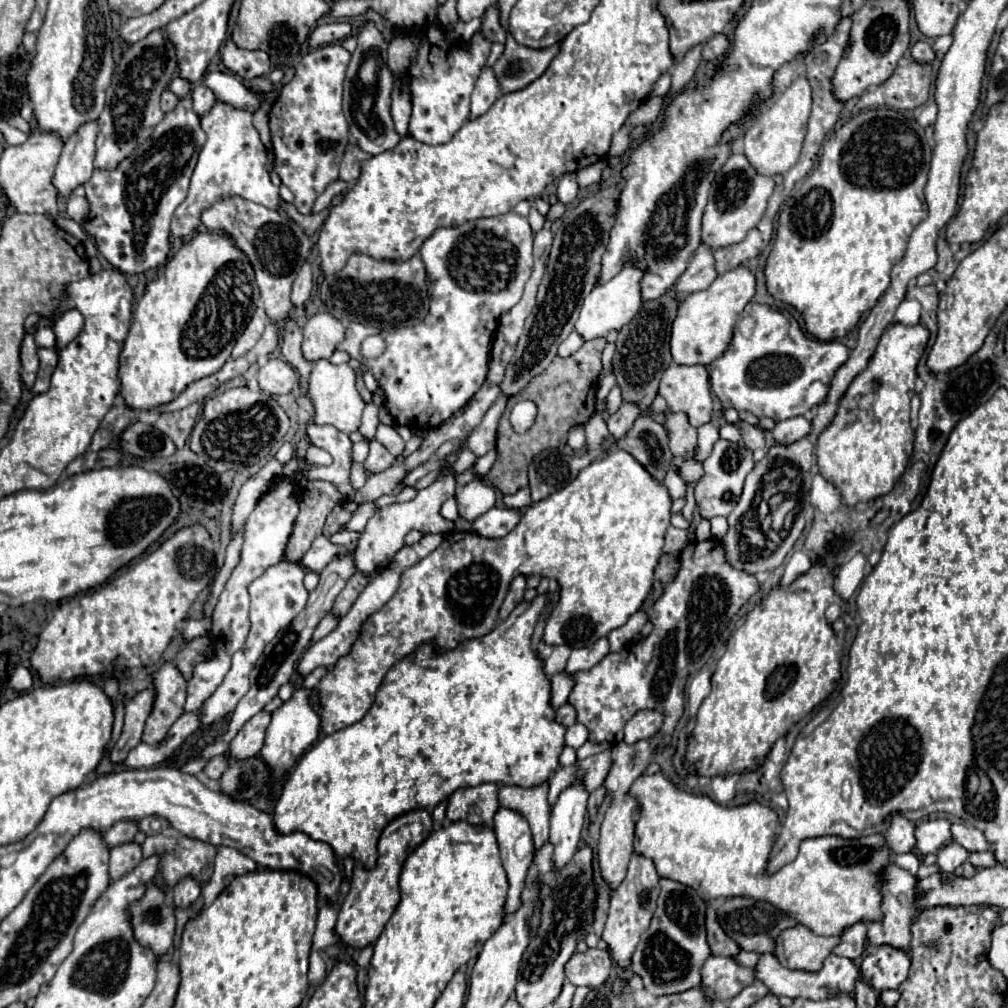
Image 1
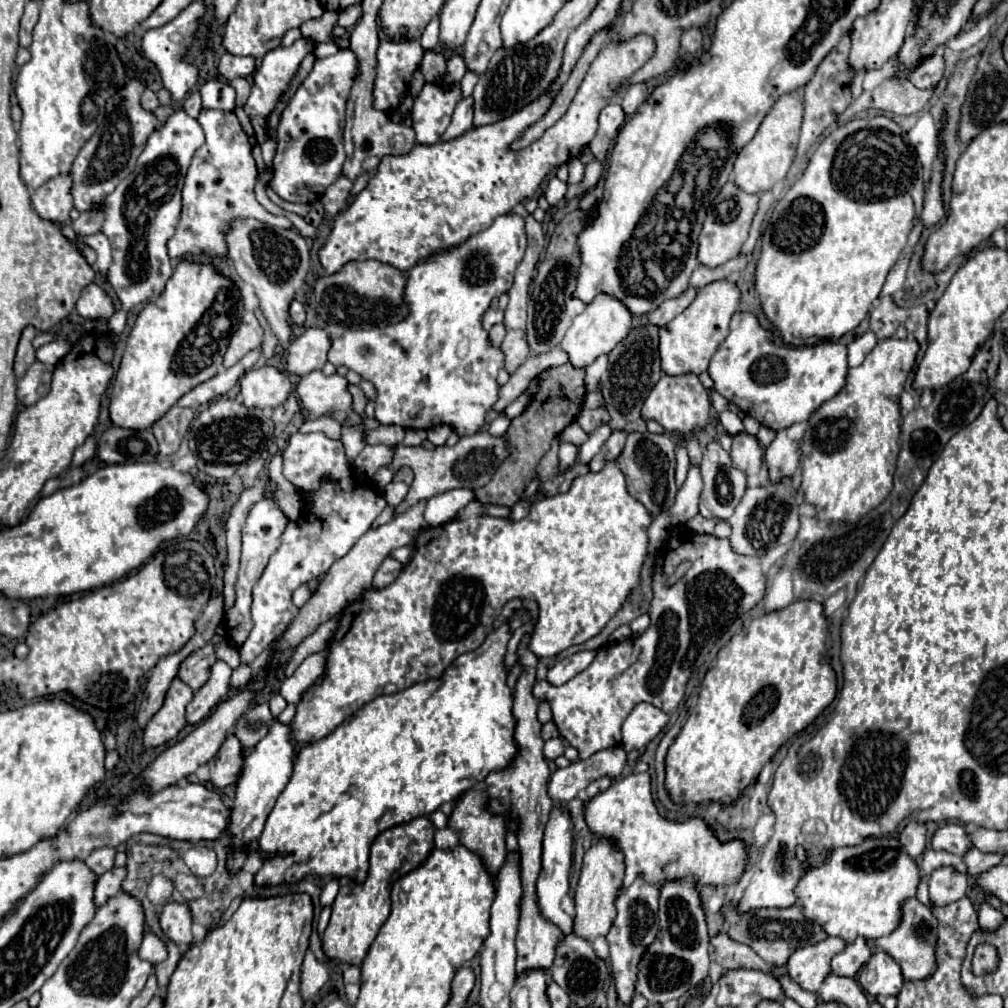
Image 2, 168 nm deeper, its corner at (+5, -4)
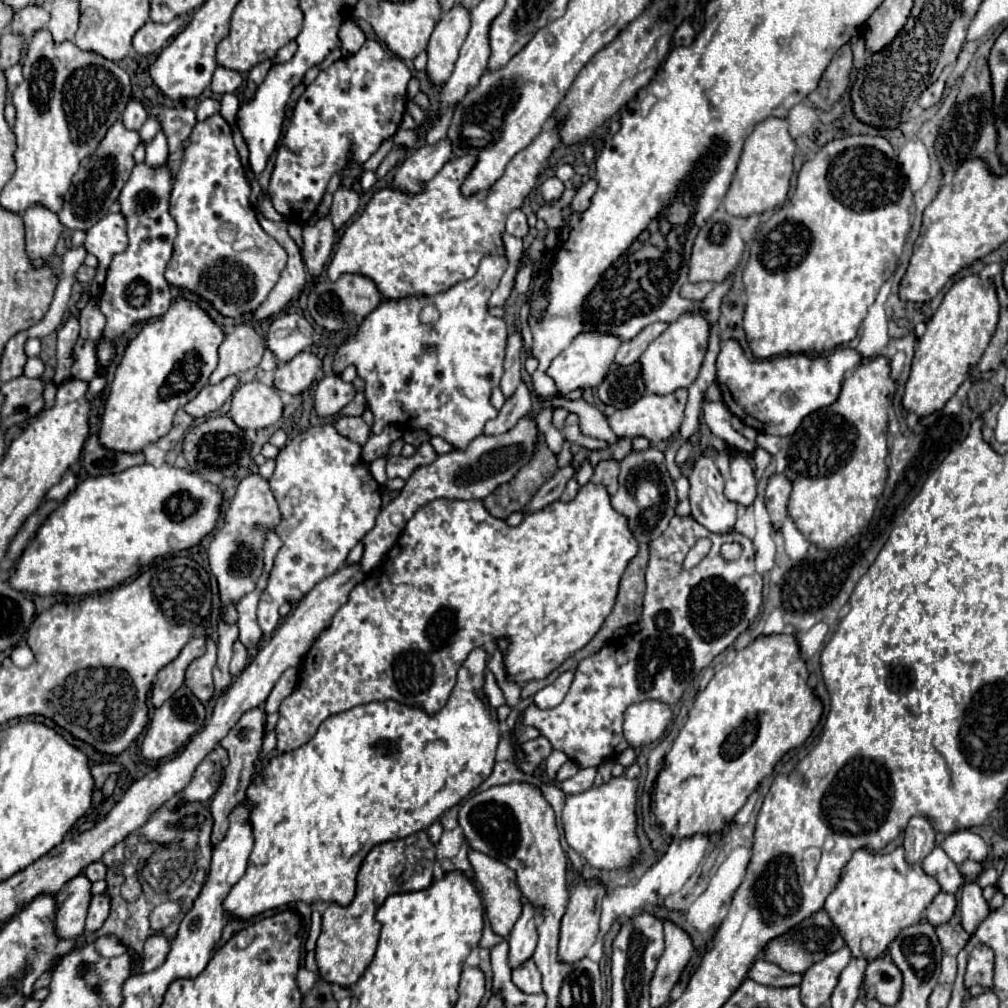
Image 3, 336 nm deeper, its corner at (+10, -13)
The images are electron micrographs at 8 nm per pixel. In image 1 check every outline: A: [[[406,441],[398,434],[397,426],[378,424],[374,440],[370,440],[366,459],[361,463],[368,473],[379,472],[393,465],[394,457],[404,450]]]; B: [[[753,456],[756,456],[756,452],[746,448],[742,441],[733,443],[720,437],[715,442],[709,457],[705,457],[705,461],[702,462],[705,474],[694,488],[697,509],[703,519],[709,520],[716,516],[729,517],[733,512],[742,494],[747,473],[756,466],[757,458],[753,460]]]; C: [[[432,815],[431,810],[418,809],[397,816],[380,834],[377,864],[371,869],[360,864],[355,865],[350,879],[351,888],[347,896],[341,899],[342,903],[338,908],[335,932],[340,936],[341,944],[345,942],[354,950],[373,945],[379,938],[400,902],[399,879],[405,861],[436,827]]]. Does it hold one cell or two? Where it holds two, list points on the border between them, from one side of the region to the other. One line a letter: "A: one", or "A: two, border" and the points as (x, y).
A: two, border (374, 439), (377, 439), (394, 456)
B: one
C: one

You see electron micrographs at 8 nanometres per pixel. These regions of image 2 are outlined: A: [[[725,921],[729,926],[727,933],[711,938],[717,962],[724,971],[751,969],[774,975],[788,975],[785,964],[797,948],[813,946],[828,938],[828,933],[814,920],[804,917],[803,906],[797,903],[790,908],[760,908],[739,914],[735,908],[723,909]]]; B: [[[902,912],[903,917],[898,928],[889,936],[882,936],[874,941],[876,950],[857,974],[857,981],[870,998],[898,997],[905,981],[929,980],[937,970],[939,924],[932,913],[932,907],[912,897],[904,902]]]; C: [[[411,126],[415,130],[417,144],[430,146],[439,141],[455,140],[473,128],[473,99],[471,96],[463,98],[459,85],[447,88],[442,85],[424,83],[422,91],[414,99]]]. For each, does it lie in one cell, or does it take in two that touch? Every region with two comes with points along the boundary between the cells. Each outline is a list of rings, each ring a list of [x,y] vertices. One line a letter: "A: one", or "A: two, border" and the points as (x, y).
A: two, border (726, 933), (734, 939), (749, 945), (766, 961), (784, 966)
B: two, border (876, 949), (880, 948), (885, 951), (899, 965), (902, 977), (905, 980)
C: two, border (462, 98), (455, 104), (450, 121), (439, 137), (440, 140)

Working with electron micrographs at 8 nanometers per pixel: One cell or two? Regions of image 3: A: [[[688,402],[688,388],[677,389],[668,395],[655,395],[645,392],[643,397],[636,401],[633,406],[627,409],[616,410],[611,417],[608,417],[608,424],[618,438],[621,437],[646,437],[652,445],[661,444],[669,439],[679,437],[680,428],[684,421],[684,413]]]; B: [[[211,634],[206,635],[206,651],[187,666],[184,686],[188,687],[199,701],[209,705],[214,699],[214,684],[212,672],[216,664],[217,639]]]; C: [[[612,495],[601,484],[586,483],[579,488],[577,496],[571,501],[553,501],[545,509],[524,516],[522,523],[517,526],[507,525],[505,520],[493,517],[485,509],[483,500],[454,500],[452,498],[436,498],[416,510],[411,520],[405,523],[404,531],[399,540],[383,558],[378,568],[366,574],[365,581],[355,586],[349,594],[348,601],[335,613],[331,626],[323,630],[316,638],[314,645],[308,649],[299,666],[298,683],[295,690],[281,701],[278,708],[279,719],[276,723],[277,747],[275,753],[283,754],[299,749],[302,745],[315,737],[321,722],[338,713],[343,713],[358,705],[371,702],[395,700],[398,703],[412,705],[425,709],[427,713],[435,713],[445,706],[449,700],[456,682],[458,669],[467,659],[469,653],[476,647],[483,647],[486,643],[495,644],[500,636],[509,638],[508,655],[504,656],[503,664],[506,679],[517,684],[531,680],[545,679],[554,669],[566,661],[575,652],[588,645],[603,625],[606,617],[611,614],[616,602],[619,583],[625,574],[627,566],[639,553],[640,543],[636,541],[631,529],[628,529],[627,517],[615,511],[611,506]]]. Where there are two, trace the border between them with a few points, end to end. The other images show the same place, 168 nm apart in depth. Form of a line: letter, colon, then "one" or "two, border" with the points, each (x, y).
A: one
B: one
C: one

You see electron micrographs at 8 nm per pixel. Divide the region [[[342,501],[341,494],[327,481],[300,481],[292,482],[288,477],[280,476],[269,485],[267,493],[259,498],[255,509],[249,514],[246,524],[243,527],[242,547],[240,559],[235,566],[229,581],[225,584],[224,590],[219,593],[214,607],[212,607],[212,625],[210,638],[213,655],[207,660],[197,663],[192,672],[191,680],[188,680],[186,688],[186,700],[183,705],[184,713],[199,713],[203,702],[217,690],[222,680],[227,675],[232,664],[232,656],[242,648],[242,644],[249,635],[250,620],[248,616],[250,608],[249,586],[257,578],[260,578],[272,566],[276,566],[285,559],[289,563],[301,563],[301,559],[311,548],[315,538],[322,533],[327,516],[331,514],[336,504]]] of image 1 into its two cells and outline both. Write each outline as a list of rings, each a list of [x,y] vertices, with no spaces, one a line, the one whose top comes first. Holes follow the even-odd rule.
[[[280,476],[269,485],[267,493],[259,498],[255,509],[249,514],[246,524],[243,527],[242,547],[240,559],[235,566],[229,581],[225,584],[224,590],[219,593],[214,607],[212,607],[212,625],[210,629],[210,638],[212,643],[213,655],[207,660],[197,663],[192,672],[191,680],[188,680],[186,688],[186,700],[183,705],[184,713],[199,713],[203,702],[217,690],[222,680],[227,675],[232,664],[232,656],[242,648],[242,644],[249,635],[250,620],[248,616],[250,608],[249,586],[257,578],[260,578],[272,566],[276,566],[284,559],[284,552],[287,541],[293,533],[293,528],[300,511],[300,500],[302,499],[302,489],[297,482],[292,482],[288,477]]]
[[[300,481],[302,499],[293,533],[287,541],[284,559],[289,563],[301,563],[315,538],[322,533],[327,516],[342,501],[341,494],[327,481]]]

